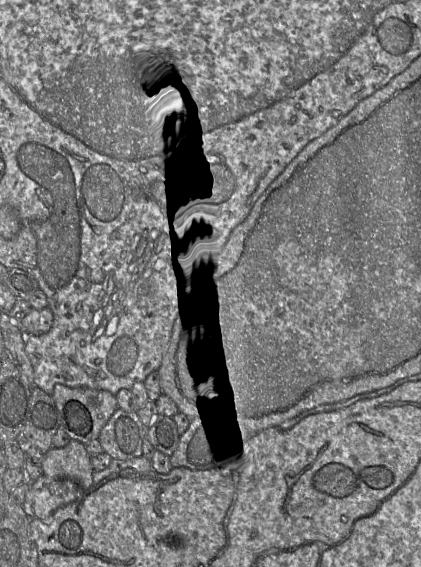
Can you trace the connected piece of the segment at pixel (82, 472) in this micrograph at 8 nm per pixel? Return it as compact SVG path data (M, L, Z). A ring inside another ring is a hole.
M71 439L63 448L51 448L44 454L40 467L45 476L71 479L83 490L88 490L93 484L91 457L85 445L77 440Z

